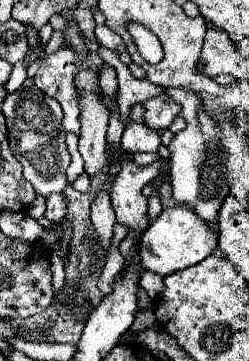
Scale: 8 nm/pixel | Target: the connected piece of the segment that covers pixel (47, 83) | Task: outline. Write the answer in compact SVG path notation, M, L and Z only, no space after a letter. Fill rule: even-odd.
M63 47L63 49L59 49L57 53L49 55L49 57L41 63L39 73L33 77L35 85L37 85L41 91L45 91L47 95L55 97L55 99L59 101L59 105L63 107L63 113L65 113L63 127L65 127L65 131L67 131L67 149L69 149L69 155L71 155L71 165L67 167L67 179L69 179L71 183L79 177L79 173L83 173L83 159L81 159L81 155L79 155L79 151L77 151L77 141L79 141L79 103L77 103L77 89L73 87L73 75L75 75L75 69L77 69L77 61L79 61L77 53L71 51L71 49L67 49L67 47Z

